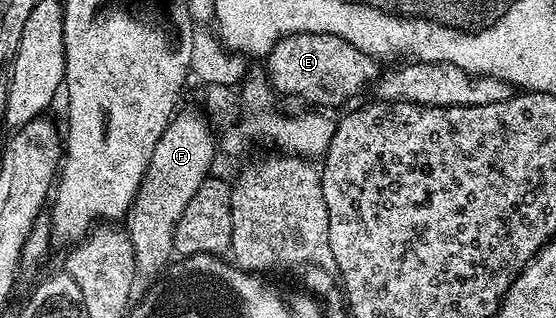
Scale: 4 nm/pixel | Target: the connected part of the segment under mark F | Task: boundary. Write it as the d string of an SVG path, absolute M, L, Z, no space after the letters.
M180 110L173 116L166 126L162 138L154 146L154 154L150 154L150 166L146 166L146 174L138 186L136 200L132 207L128 209L126 235L134 246L136 266L141 273L159 273L173 259L172 235L176 229L178 218L182 218L190 198L194 198L194 194L198 194L198 190L205 187L207 180L204 179L207 178L208 171L212 168L212 159L218 156L217 137L215 135L212 137L212 128L207 124L209 121L199 111L197 112Z

